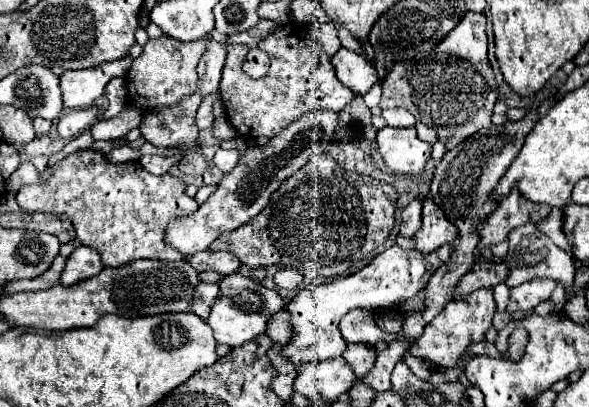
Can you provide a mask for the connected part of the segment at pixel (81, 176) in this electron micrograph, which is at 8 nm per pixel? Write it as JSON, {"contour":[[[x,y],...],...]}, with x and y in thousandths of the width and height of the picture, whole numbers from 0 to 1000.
{"contour":[[[154,364],[80,408],[66,432],[70,457],[39,457],[29,472],[32,511],[39,521],[110,526],[124,545],[138,600],[165,614],[178,654],[209,654],[236,634],[311,639],[301,614],[277,595],[290,536],[328,526],[338,511],[331,486],[314,477],[307,437],[260,432],[236,398],[192,403],[178,378]]]}

